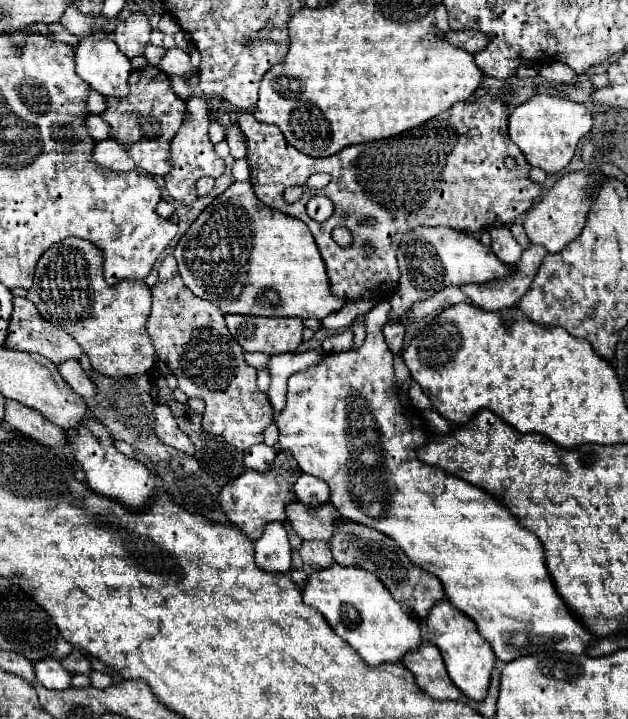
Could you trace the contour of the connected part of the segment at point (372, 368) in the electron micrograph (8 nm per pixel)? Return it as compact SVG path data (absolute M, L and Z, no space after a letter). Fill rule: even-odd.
M380 303L368 313L368 335L358 349L348 353L328 353L318 365L290 375L286 405L274 419L280 431L280 449L292 451L300 471L316 475L328 483L330 501L344 519L368 525L392 537L410 563L436 575L442 581L448 601L474 619L478 633L490 641L502 663L544 649L574 655L584 653L594 635L586 633L586 627L570 615L568 607L556 593L546 571L544 551L538 537L524 531L510 511L496 499L490 499L482 489L472 487L438 467L426 465L416 457L416 451L430 441L432 433L424 429L424 419L418 417L420 411L404 407L398 399L396 375L392 369L394 355L382 335L382 325L390 313L388 309L388 303ZM520 635L546 639L520 639Z

